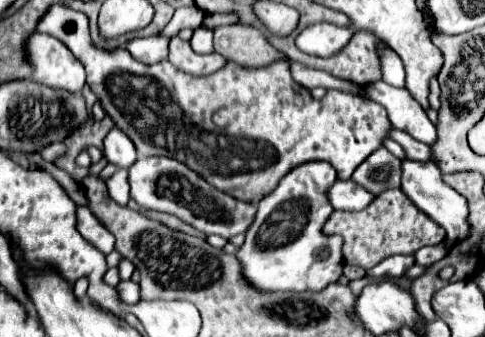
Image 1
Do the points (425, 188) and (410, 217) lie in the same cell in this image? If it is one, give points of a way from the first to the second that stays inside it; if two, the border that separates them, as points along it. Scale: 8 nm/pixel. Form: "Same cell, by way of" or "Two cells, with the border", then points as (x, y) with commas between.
Two cells, with the border (400, 187), (401, 191), (405, 193), (418, 210), (423, 211), (425, 215), (428, 215), (445, 229), (447, 238), (444, 242)

